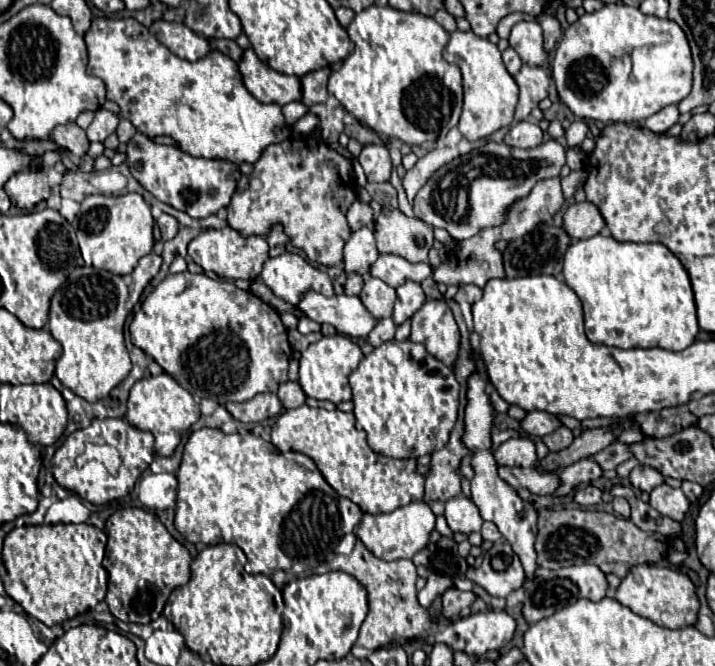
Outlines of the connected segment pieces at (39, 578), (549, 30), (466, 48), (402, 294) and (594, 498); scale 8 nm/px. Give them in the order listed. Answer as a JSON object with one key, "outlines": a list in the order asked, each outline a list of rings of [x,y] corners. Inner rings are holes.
{"outlines":[[[[87,523],[51,524],[51,526],[41,524],[11,530],[3,546],[3,564],[7,568],[7,576],[3,578],[5,592],[15,602],[19,602],[29,616],[37,618],[45,626],[55,626],[65,622],[67,618],[83,614],[85,610],[93,610],[107,593],[108,574],[102,565],[106,541],[104,530]]],[[[547,14],[537,16],[537,22],[539,22],[541,28],[543,28],[543,40],[545,40],[543,46],[545,46],[545,52],[551,54],[551,50],[553,50],[555,44],[557,44],[557,38],[561,36],[561,26],[559,26],[557,18],[547,16]]],[[[455,30],[449,38],[449,44],[443,50],[443,56],[447,62],[457,64],[463,74],[463,90],[465,90],[465,102],[463,102],[463,114],[459,120],[459,132],[467,140],[481,140],[491,136],[495,130],[509,126],[513,122],[515,106],[517,106],[517,82],[507,72],[501,60],[501,52],[495,44],[491,44],[487,38],[481,38],[473,32],[461,32]]],[[[407,280],[405,284],[401,284],[397,288],[397,302],[395,302],[395,312],[393,312],[393,320],[395,324],[401,324],[403,320],[411,318],[425,302],[425,294],[419,282]]],[[[587,484],[587,486],[581,486],[575,490],[575,502],[581,504],[581,506],[595,506],[595,504],[601,504],[601,490]]]]}

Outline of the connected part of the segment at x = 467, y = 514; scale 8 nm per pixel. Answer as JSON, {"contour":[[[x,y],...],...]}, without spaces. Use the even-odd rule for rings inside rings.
{"contour":[[[463,494],[445,502],[445,520],[453,532],[463,532],[463,534],[479,532],[483,524],[477,506]]]}

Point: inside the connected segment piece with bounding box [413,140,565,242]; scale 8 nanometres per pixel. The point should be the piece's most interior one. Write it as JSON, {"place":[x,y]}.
{"place":[476,191]}

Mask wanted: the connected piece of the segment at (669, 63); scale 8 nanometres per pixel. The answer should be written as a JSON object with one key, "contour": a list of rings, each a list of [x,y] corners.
{"contour":[[[623,2],[605,4],[601,10],[583,14],[571,24],[557,44],[553,58],[553,80],[561,102],[583,120],[609,122],[643,122],[667,104],[681,102],[691,92],[693,60],[683,30],[671,22],[639,12]]]}

